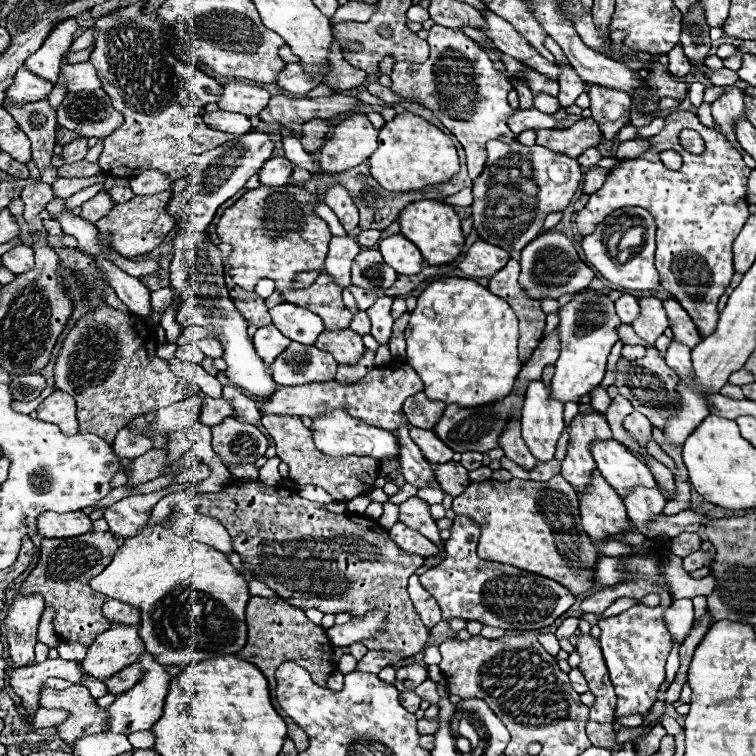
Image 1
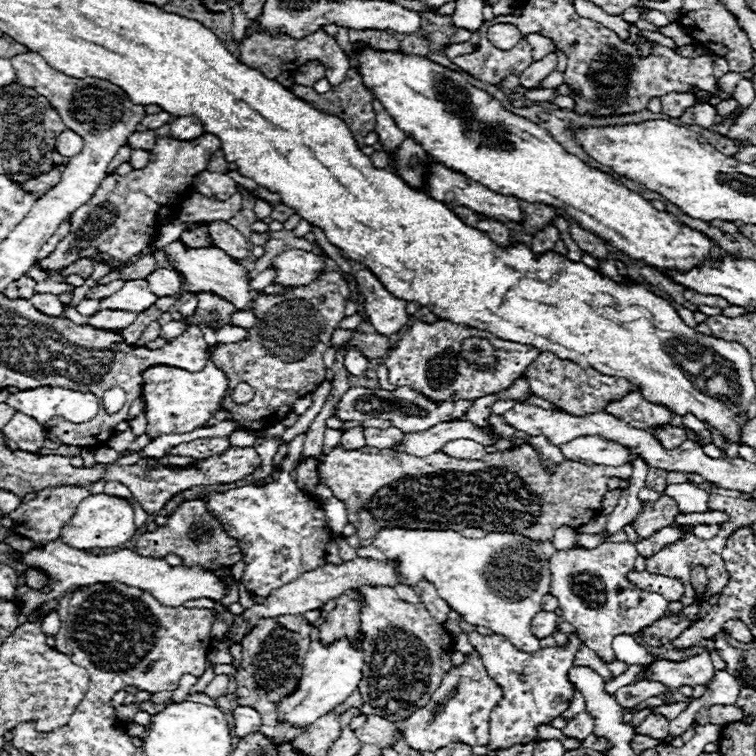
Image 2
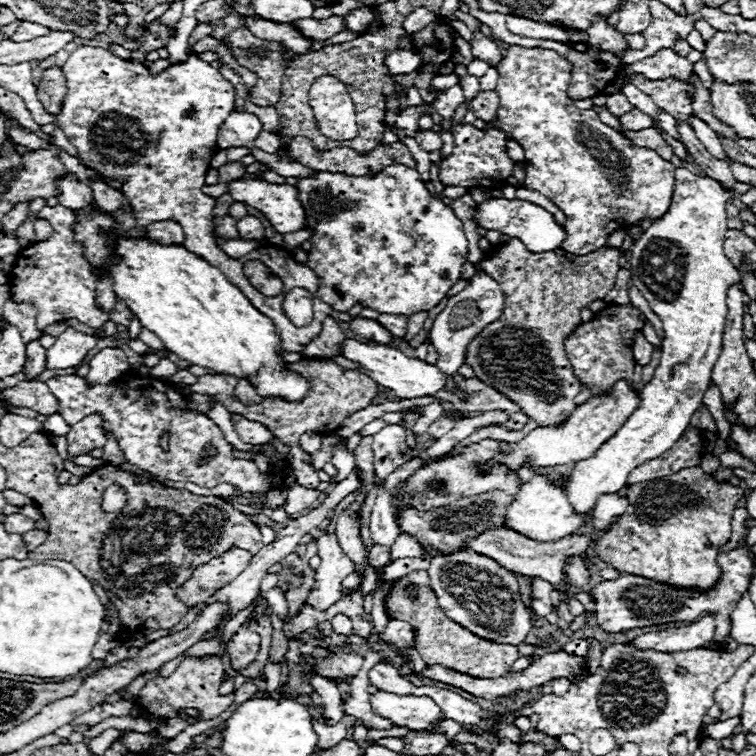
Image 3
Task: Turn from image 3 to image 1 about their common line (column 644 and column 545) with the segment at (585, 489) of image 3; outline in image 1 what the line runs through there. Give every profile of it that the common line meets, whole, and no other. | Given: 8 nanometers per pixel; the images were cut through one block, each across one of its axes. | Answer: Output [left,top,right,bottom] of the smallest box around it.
[520,230,594,462]

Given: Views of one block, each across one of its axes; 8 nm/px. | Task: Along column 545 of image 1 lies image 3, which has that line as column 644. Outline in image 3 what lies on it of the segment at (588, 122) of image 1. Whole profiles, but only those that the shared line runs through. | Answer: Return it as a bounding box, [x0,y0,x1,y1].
[624,128,674,160]

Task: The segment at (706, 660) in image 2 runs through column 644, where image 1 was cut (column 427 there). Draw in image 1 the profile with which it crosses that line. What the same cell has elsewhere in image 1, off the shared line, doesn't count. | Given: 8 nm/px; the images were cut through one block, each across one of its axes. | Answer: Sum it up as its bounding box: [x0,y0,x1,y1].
[396,664,428,692]

